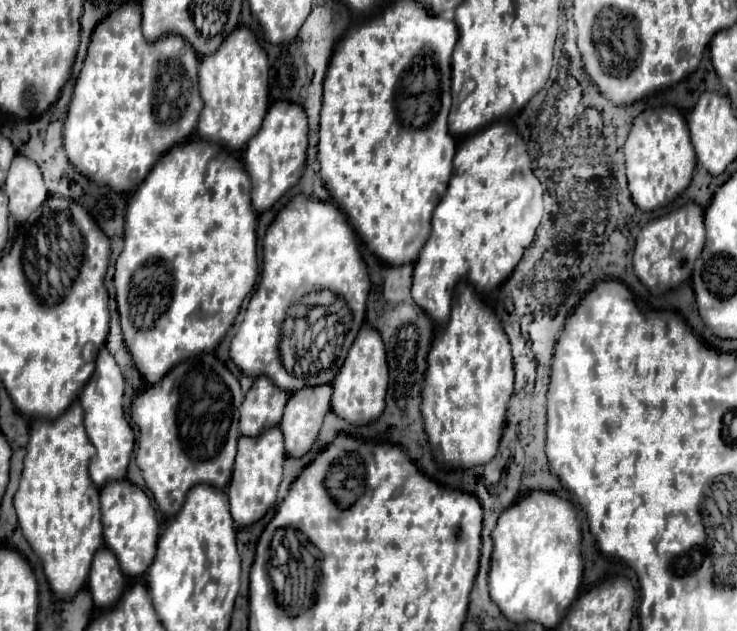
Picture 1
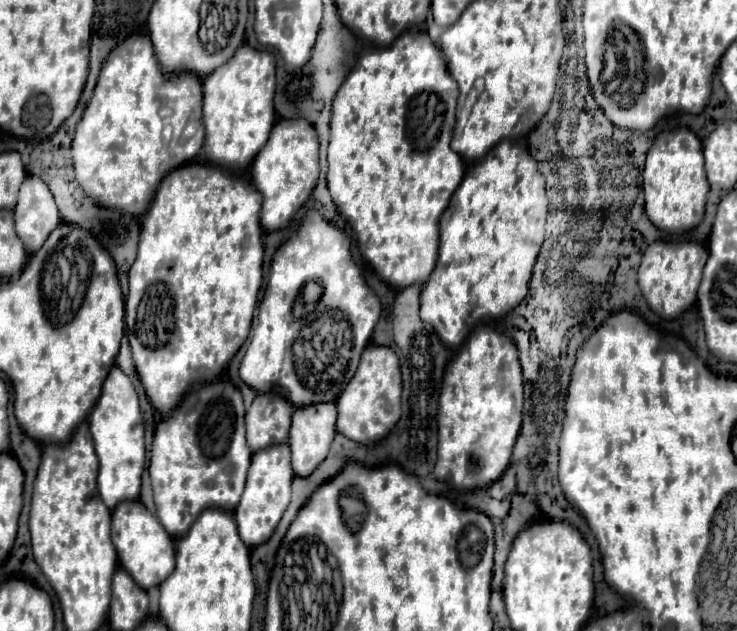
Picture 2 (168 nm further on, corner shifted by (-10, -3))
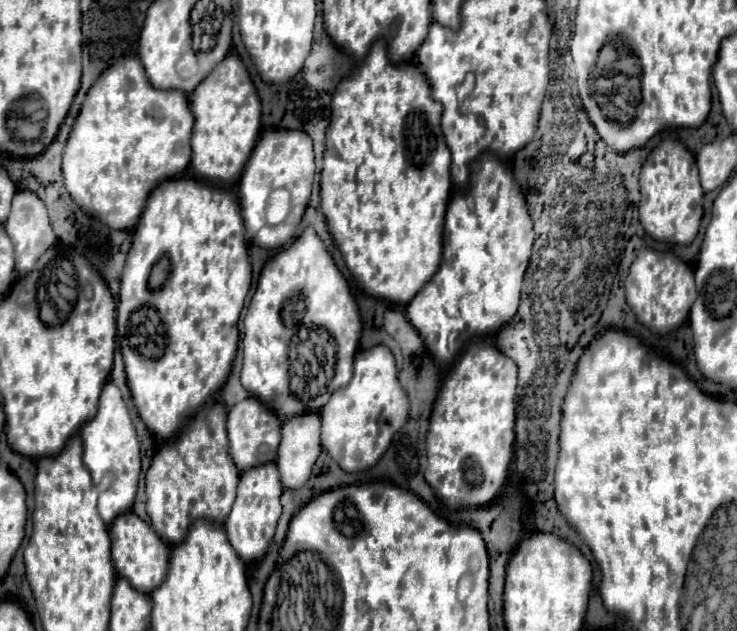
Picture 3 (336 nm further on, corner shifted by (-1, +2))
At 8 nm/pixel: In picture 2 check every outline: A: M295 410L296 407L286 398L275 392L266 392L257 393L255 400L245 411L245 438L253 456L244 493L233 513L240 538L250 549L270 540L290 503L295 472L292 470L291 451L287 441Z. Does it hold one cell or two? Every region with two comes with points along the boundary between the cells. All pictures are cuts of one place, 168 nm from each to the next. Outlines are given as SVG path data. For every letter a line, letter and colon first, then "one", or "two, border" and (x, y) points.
A: two, border (286, 443), (268, 445), (253, 455)

